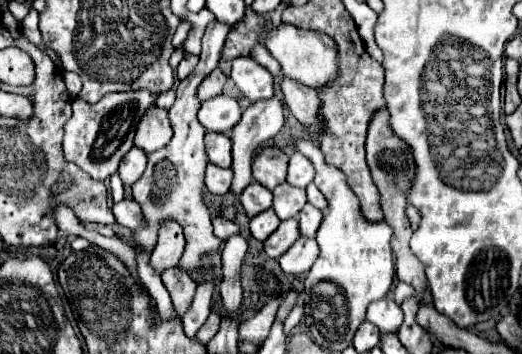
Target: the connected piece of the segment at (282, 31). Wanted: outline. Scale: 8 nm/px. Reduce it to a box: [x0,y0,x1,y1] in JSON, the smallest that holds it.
[266,23,338,91]

